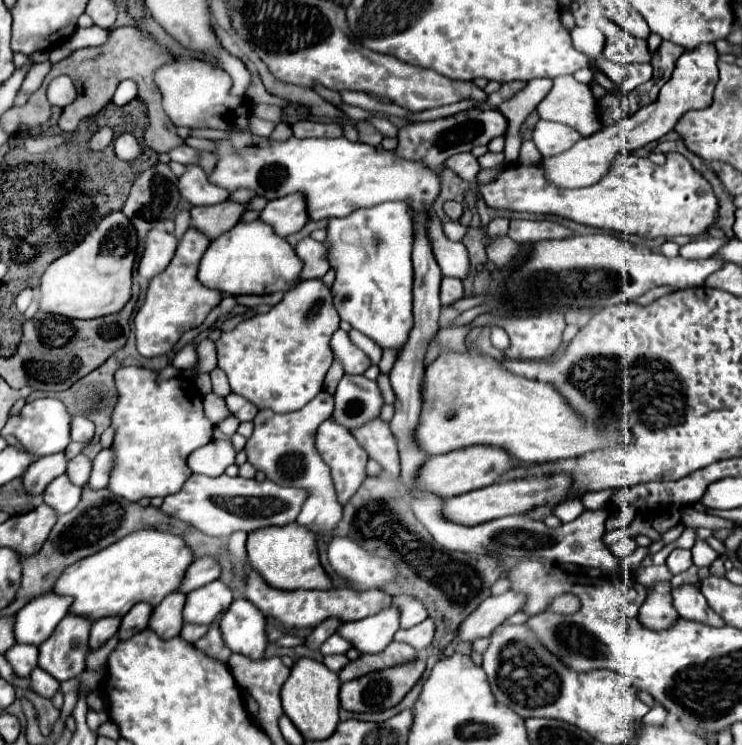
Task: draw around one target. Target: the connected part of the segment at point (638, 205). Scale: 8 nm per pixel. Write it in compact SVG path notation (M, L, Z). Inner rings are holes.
M457 153L445 161L445 167L453 169L463 181L477 185L487 207L507 209L519 213L539 213L539 215L557 215L571 219L575 223L597 227L605 231L617 231L623 235L639 235L645 239L657 237L675 237L687 235L697 237L707 231L717 217L717 199L711 191L711 185L691 167L691 163L677 155L667 153L665 165L653 165L651 161L637 159L637 155L623 155L615 161L607 177L591 187L583 189L561 189L551 185L539 165L507 165L493 181L479 183L477 173L481 171L477 157L471 153Z

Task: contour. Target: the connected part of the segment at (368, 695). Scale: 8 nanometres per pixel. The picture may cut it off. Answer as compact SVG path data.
M421 653L417 661L391 667L391 669L383 669L383 671L375 671L355 681L347 681L341 685L341 693L339 693L341 707L353 713L379 713L379 711L391 709L413 689L413 685L421 679L423 671L425 671L425 653Z

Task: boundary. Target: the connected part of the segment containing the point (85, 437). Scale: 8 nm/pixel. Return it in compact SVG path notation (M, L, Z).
M77 415L71 419L71 441L89 443L93 439L93 433L95 433L95 425L89 419Z

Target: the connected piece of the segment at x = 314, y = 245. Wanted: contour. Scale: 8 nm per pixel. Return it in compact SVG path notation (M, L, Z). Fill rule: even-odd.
M307 237L295 247L295 253L303 261L303 273L299 275L299 281L321 279L329 271L329 263L323 257L325 255L325 245L323 243L313 241L311 237Z

